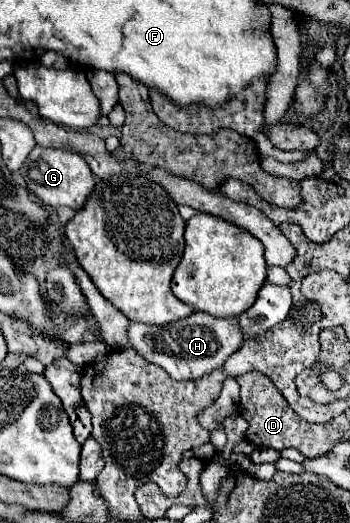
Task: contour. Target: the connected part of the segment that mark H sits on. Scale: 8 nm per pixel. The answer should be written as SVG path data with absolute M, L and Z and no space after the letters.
M193 312L189 318L165 326L131 322L129 342L145 360L161 366L173 380L197 380L211 374L215 368L221 368L223 360L241 348L243 336L231 318L223 320L205 316L205 312Z

